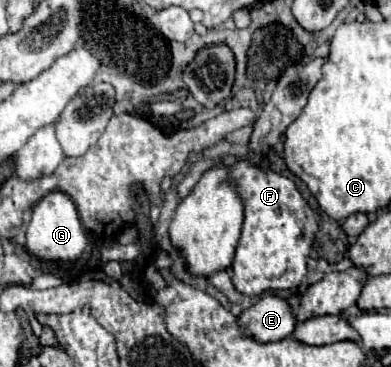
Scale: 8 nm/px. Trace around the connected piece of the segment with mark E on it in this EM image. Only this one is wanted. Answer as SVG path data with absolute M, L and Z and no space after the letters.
M265 295L259 303L239 315L239 327L243 333L263 343L291 337L297 323L289 301L277 295Z

